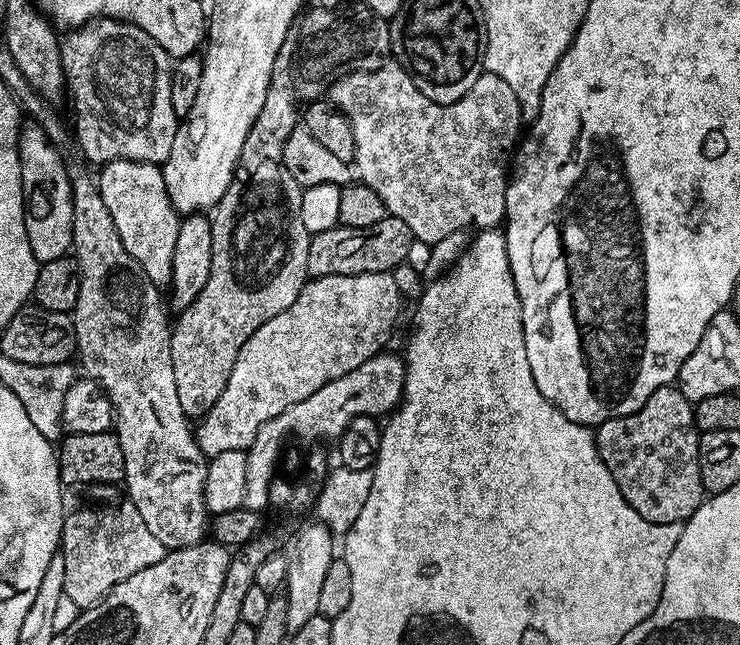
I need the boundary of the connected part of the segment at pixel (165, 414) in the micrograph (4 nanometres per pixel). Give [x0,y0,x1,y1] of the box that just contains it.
[66,159,210,550]

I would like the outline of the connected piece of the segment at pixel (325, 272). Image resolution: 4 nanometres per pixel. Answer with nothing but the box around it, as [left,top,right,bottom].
[306,216,413,277]

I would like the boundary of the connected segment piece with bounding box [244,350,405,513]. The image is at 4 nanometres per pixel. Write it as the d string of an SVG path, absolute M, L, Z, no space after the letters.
M385 350L379 356L372 356L358 370L350 370L350 374L342 374L334 382L326 382L322 390L314 390L310 398L290 406L290 410L282 410L278 418L270 418L270 422L262 422L258 426L258 434L254 434L254 442L244 452L246 458L246 494L244 507L258 513L265 511L270 504L272 475L277 475L278 465L282 459L287 442L291 436L321 436L324 440L335 441L359 416L387 417L396 411L404 399L404 366L405 361L391 356Z

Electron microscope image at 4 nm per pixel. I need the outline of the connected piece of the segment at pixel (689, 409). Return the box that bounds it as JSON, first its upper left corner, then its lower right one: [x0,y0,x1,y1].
[595,386,706,524]

